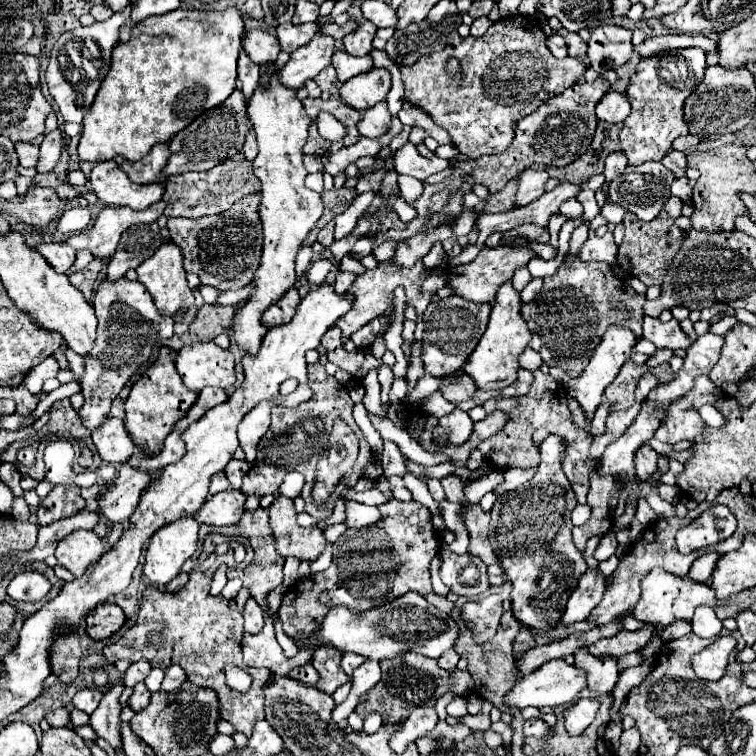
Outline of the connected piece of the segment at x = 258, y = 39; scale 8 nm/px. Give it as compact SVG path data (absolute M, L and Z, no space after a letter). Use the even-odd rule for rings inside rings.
M247 28L241 38L241 44L243 44L243 52L255 64L273 62L273 60L277 60L279 52L281 52L277 38L259 28Z

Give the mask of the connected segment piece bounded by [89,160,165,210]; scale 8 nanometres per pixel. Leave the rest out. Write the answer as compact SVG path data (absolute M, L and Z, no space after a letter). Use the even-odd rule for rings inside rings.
M113 160L95 164L89 182L97 198L107 206L129 206L133 210L143 210L161 200L165 188L161 182L137 186Z

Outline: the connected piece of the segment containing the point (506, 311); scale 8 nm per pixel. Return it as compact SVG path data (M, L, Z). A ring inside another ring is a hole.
M509 280L499 288L493 310L491 310L491 316L489 316L489 326L487 326L485 334L481 336L477 348L473 350L473 354L469 356L469 360L463 366L465 374L469 378L473 378L477 388L481 388L481 390L501 390L501 388L505 388L505 386L509 386L517 380L519 354L527 348L527 344L531 340L531 332L529 332L525 320L521 318L519 310L521 310L521 296Z

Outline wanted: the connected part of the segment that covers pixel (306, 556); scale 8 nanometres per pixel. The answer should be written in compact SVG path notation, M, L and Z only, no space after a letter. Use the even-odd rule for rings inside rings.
M277 496L269 506L271 530L275 536L277 552L287 558L295 556L297 560L317 560L325 550L325 536L319 528L301 528L297 524L297 512L291 498Z

